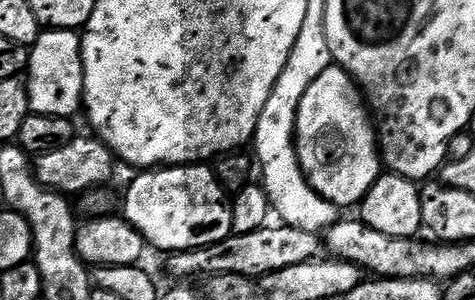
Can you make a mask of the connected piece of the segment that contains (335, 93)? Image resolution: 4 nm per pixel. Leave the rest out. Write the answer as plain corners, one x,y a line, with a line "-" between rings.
335,65
326,69
326,73
322,73
316,80
314,85
310,85
310,89
306,89
306,93
302,96
302,105
298,105
298,117
296,118
296,152
298,153
298,161
302,173
308,179
308,184
317,191
321,197
324,198
325,203
332,204
333,208
340,209
340,207
355,208
366,197
366,193
370,193
377,181
380,180
382,174
382,160
380,158
380,144
378,142
378,132
374,126
374,120
370,114
370,108
365,100
364,92
361,91
360,86
356,80
343,71
342,68

